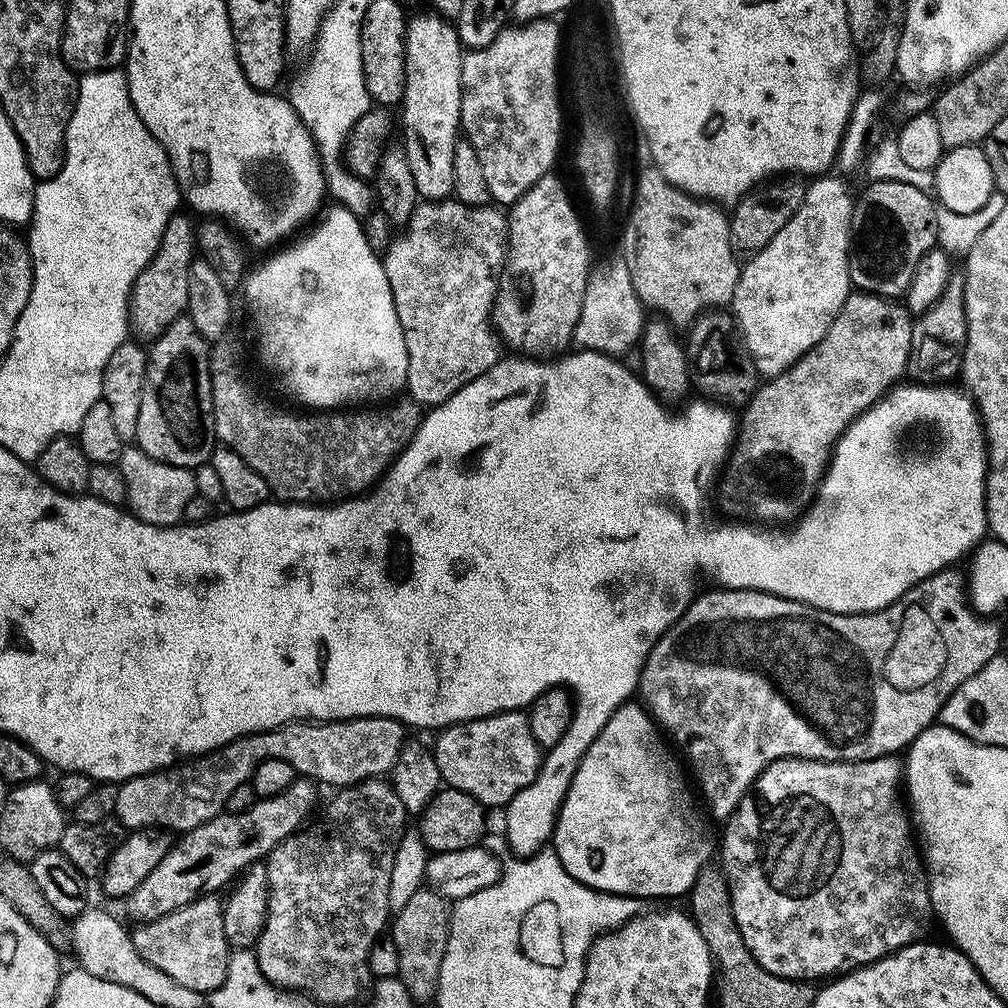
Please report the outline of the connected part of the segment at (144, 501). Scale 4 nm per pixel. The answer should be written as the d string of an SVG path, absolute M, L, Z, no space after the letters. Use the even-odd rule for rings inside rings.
M135 446L125 447L118 467L124 479L124 494L131 515L143 524L153 524L159 528L181 523L186 502L196 495L196 473L193 469L163 464Z

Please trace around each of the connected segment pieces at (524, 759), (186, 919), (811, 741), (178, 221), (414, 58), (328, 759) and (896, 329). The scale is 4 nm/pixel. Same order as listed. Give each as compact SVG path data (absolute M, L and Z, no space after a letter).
M523 711L494 712L477 720L452 724L437 736L440 737L436 740L436 746L434 745L434 753L443 783L449 788L457 788L470 794L489 809L503 809L514 798L514 794L518 794L518 790L526 790L526 786L530 786L530 782L541 775L542 747L531 734L530 722Z
M206 894L177 911L160 919L145 921L136 926L130 939L138 954L146 962L165 971L174 982L209 994L215 991L226 978L230 945L224 934L223 901Z
M945 570L945 571L942 571L942 572L933 572L933 573L932 573L932 575L930 575L930 576L927 576L927 578L926 578L926 579L925 579L925 580L923 580L923 581L922 581L922 582L918 582L918 583L917 583L917 584L916 584L916 585L915 585L915 586L914 586L914 587L912 587L912 588L908 588L908 589L907 589L907 590L906 590L906 594L905 594L905 595L904 595L904 596L900 596L900 597L899 597L899 598L898 598L898 599L897 599L897 600L895 600L895 601L894 601L894 602L893 602L893 603L892 603L892 604L891 604L891 605L890 605L890 606L886 606L886 607L885 607L885 608L883 608L883 609L882 609L882 610L878 610L878 611L877 611L877 612L827 612L827 611L826 611L826 610L822 610L822 609L821 609L821 608L811 608L811 607L810 607L810 606L809 606L809 605L808 605L808 604L803 604L803 603L802 603L802 602L798 602L798 601L797 601L797 600L787 600L787 599L786 599L786 598L782 598L782 597L781 597L781 596L775 596L775 595L774 595L774 594L770 594L770 593L769 593L769 592L757 592L757 591L756 591L756 589L754 589L754 588L722 588L722 587L719 587L719 586L716 586L716 587L713 587L713 588L714 588L714 590L713 590L713 592L704 592L704 593L702 593L702 594L701 594L701 596L700 596L700 597L698 597L698 598L697 598L697 600L696 600L696 601L695 601L695 599L693 599L693 600L692 600L692 601L691 601L691 603L689 603L689 605L688 605L688 609L686 609L686 611L685 611L685 612L684 612L684 613L683 613L683 614L682 614L682 618L678 618L678 619L677 619L677 620L676 620L676 622L675 622L675 624L673 624L673 625L672 625L672 627L671 627L671 628L669 628L669 629L668 629L668 631L667 631L667 632L664 632L664 633L662 633L662 634L661 634L661 635L660 635L660 637L658 637L658 638L657 638L657 640L656 640L656 644L655 644L655 646L653 646L653 648L652 648L652 649L651 649L651 650L650 650L650 654L649 654L649 655L648 655L648 656L647 656L647 658L645 658L645 660L644 660L644 672L643 672L643 673L642 673L642 674L641 674L641 675L640 675L640 686L639 686L639 691L640 691L640 692L641 692L641 693L643 693L643 692L644 692L644 700L643 700L643 699L642 699L642 704L643 704L643 707L645 707L645 708L647 708L647 710L648 710L648 714L649 714L649 716L651 716L651 717L652 717L652 719L653 719L653 720L655 720L655 721L656 721L656 723L657 723L657 725L659 725L659 727L660 727L660 728L661 728L661 729L663 729L663 731L664 731L664 732L665 732L665 733L667 733L667 735L668 735L668 736L669 736L669 737L671 737L671 739L672 739L672 740L673 740L673 741L675 741L675 740L674 740L674 739L676 739L676 740L677 740L677 742L678 742L678 743L680 743L680 748L681 748L681 749L680 749L680 748L679 748L679 751L680 751L680 752L681 752L681 753L682 753L682 756L683 756L683 752L682 752L682 751L684 751L684 756L685 756L685 757L684 757L684 756L683 756L683 759L684 759L684 760L685 760L685 761L686 761L686 764L687 764L687 760L686 760L686 759L688 759L688 764L689 764L689 765L688 765L688 764L687 764L687 767L688 767L688 768L689 768L689 769L690 769L690 772L691 772L691 768L690 768L690 767L692 767L692 772L693 772L693 774L694 774L694 775L696 775L696 784L697 784L697 786L698 786L698 787L700 787L700 792L701 792L701 794L702 794L702 795L704 795L704 800L705 800L705 802L706 802L706 803L708 803L708 808L709 808L709 810L710 810L710 811L712 811L712 812L713 812L713 814L714 814L714 815L716 815L716 816L717 816L717 818L718 818L718 819L720 819L720 822L724 822L724 821L727 821L727 819L728 819L728 817L729 817L729 816L732 816L732 815L733 815L733 814L735 814L735 812L736 812L736 808L737 808L737 806L738 806L738 805L739 805L739 804L740 804L740 803L741 803L741 802L742 802L742 798L743 798L743 797L744 797L744 796L746 796L746 795L748 795L748 793L749 793L749 792L751 792L751 791L752 791L752 789L753 789L753 787L754 787L754 785L755 785L755 783L756 783L756 780L757 780L757 778L758 778L758 777L759 777L759 776L760 776L760 773L762 773L762 772L764 772L764 771L765 771L765 770L766 770L766 766L770 766L770 765L771 765L771 764L773 764L773 763L774 763L774 762L775 762L775 760L873 760L873 759L874 759L874 758L878 758L878 757L879 757L879 756L891 756L891 755L893 755L893 754L900 754L900 753L903 753L903 752L904 752L904 751L905 751L905 749L907 749L907 747L908 747L908 745L909 745L909 744L912 744L912 743L913 743L913 742L914 742L914 738L918 738L918 734L922 734L922 730L926 730L926 729L927 729L927 728L930 728L930 727L932 727L932 725L933 725L933 724L935 724L935 723L937 723L937 720L938 720L938 717L939 717L939 714L940 714L940 711L941 711L941 710L942 710L942 706L943 706L943 705L944 705L944 703L945 703L945 702L947 702L947 700L948 700L948 699L950 699L950 698L951 698L951 696L952 696L952 695L953 695L953 694L954 694L954 690L958 690L958 686L962 686L962 682L966 682L966 681L967 681L967 680L968 680L968 679L970 679L970 678L971 678L971 677L972 677L972 676L973 676L973 675L974 675L974 674L978 674L978 670L982 670L982 669L983 669L983 668L985 668L985 666L987 666L987 665L988 665L988 664L989 664L989 662L991 662L991 660L993 660L993 659L994 659L994 658L995 658L995 656L996 656L996 655L998 655L998 653L999 653L999 652L1000 652L1000 651L1001 651L1001 648L1000 648L1000 628L999 628L999 626L998 626L998 625L996 625L996 624L995 624L995 622L994 622L994 621L995 621L995 619L992 619L992 618L985 618L985 617L983 617L983 616L981 616L981 615L980 615L980 613L979 613L979 612L977 612L977 611L976 611L976 609L975 609L975 608L973 608L973 607L972 607L972 605L971 605L971 603L970 603L970 597L969 597L969 595L968 595L968 593L967 593L967 591L966 591L966 580L965 580L965 577L964 577L964 576L963 576L963 575L961 575L961 573L960 573L960 576L959 576L959 574L958 574L958 573L956 573L956 572L952 572L952 571L956 571L956 570Z
M173 214L168 219L160 249L132 283L132 296L128 299L128 319L135 335L137 332L140 336L148 336L147 338L161 336L166 326L170 326L170 322L174 322L188 307L188 288L191 280L189 268L194 259L196 224L191 220L191 215L180 215Z
M439 14L416 16L407 21L404 29L404 61L406 62L406 82L404 83L404 141L402 147L410 162L410 174L414 174L417 197L424 200L443 200L453 195L457 187L454 182L454 146L461 135L460 103L462 90L462 62L465 49L460 43L455 23Z
M355 716L353 720L326 720L323 722L293 722L285 724L282 728L272 728L269 732L251 732L249 736L239 736L236 740L225 744L223 748L217 748L214 752L206 752L203 756L189 758L183 762L177 762L167 770L159 772L147 772L144 776L135 776L129 780L123 781L116 788L116 811L114 813L115 819L119 820L128 830L167 830L172 834L183 834L194 830L194 826L202 826L204 822L210 822L210 818L220 815L225 811L225 804L230 794L238 789L238 786L249 783L251 781L254 770L258 766L262 766L262 762L266 762L270 758L278 758L282 762L290 762L290 766L294 766L294 770L304 778L307 778L317 785L333 784L333 789L339 790L349 788L353 784L358 784L364 780L375 780L377 778L384 778L391 773L395 763L398 762L400 751L403 749L406 741L406 728L400 721L390 718L389 716Z
M849 291L842 310L834 318L830 330L826 330L822 342L818 342L806 354L802 354L802 358L798 358L798 362L794 362L794 366L790 366L782 374L771 377L767 382L761 383L757 387L747 401L746 407L748 409L744 412L744 420L742 416L742 419L739 421L738 435L726 461L726 467L723 469L726 478L724 482L724 496L728 500L732 500L734 511L741 512L744 515L741 517L751 518L756 522L772 522L768 520L789 520L789 522L792 522L811 505L816 495L816 489L819 488L820 481L823 480L825 471L831 461L832 450L840 440L840 435L852 425L852 421L856 417L861 416L870 406L877 404L890 391L893 385L905 375L908 367L910 346L912 345L912 321L913 317L910 315L907 307L895 299L886 296L876 296L872 292Z

